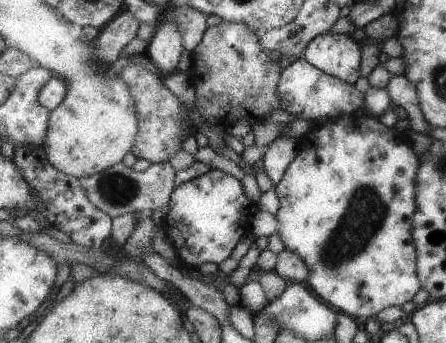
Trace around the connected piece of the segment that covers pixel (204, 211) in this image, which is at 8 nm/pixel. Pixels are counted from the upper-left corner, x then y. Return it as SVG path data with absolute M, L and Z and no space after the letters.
M212 168L179 185L168 207L163 225L188 269L197 268L201 263L218 264L229 259L239 241L252 232L252 217L259 210L256 202L247 197L241 180Z

